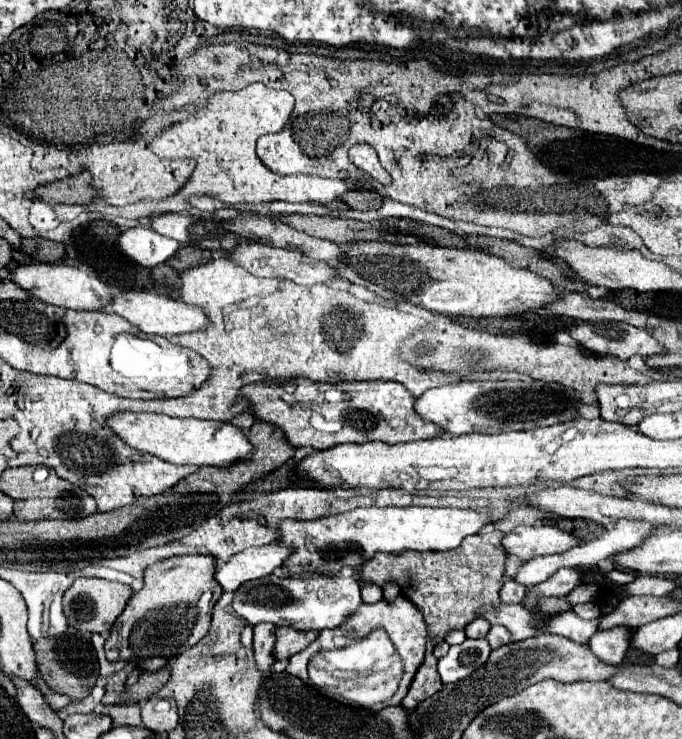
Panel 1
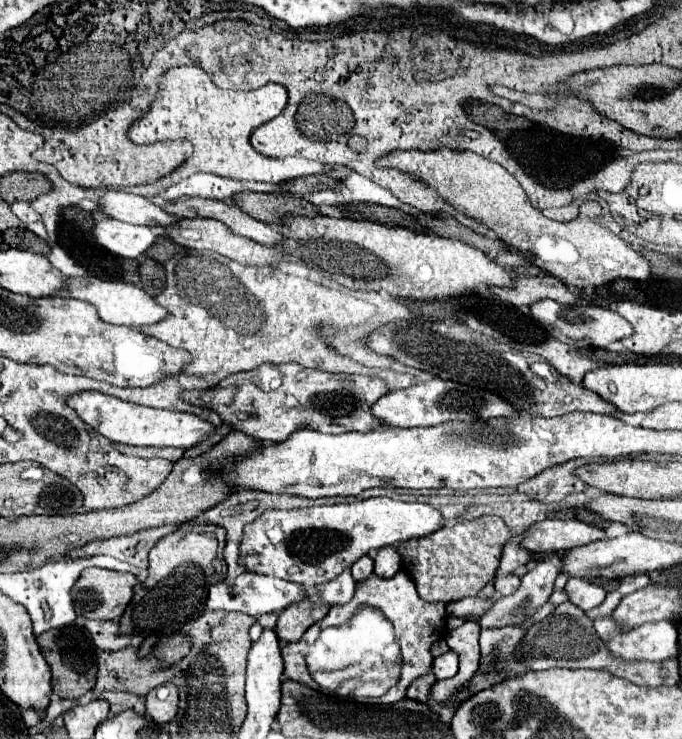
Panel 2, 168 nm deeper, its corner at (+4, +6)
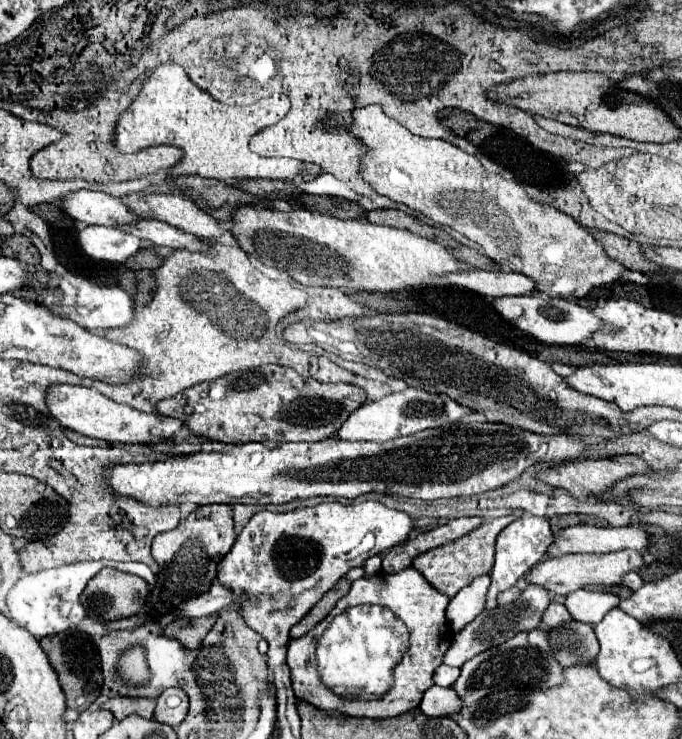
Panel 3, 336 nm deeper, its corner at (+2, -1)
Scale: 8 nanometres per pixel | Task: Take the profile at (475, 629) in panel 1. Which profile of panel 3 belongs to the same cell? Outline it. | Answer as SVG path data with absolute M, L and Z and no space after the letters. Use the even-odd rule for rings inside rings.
M433 685L423 695L423 701L419 707L429 717L451 717L451 715L459 713L461 705L463 705L463 701L453 689Z

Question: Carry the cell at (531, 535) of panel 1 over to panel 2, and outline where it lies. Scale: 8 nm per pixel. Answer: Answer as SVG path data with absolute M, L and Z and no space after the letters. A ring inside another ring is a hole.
M547 518L527 528L527 538L523 540L523 544L535 554L547 554L547 552L571 550L603 538L605 530L597 526L589 526L579 520Z

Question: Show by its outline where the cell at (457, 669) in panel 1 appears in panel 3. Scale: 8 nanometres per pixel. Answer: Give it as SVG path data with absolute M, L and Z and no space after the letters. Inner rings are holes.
M439 665L433 673L433 681L435 685L441 687L451 687L459 677L459 667L449 667L449 665Z

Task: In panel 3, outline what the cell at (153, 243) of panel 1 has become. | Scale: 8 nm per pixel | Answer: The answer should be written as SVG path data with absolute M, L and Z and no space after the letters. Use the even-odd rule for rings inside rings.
M89 225L81 229L77 241L89 257L109 263L125 263L143 247L143 241L139 237L121 231L119 227L101 225Z

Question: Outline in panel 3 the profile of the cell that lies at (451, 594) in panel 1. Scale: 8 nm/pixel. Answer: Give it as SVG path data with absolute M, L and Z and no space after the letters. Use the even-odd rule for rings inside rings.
M499 517L493 519L489 523L483 523L481 527L473 529L471 533L463 535L461 539L449 541L441 547L435 547L427 553L421 553L413 559L413 567L427 579L427 583L431 583L431 587L435 587L439 593L447 595L447 597L455 597L465 585L471 585L475 577L481 575L489 575L491 567L493 567L493 555L495 555L495 539L497 535L513 521L511 517Z

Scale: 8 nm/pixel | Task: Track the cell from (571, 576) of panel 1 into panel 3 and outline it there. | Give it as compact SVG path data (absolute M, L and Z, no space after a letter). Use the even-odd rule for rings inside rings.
M527 585L517 601L513 601L509 605L497 605L495 611L483 611L463 631L459 631L455 635L453 645L447 649L443 663L451 665L451 667L461 667L465 661L469 661L473 655L479 655L487 647L495 647L499 643L515 637L521 631L535 629L541 623L541 615L549 607L549 603L551 603L549 591L543 591L543 587L539 587L539 585Z

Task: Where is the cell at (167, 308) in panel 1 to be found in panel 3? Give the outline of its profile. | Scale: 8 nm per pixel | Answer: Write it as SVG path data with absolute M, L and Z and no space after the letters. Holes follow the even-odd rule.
M35 271L31 273L31 287L23 287L23 291L15 291L15 295L31 299L35 303L43 303L45 307L51 307L51 311L67 315L87 329L125 327L135 319L133 299L121 287L99 287L89 279L73 273L55 275L49 271Z

